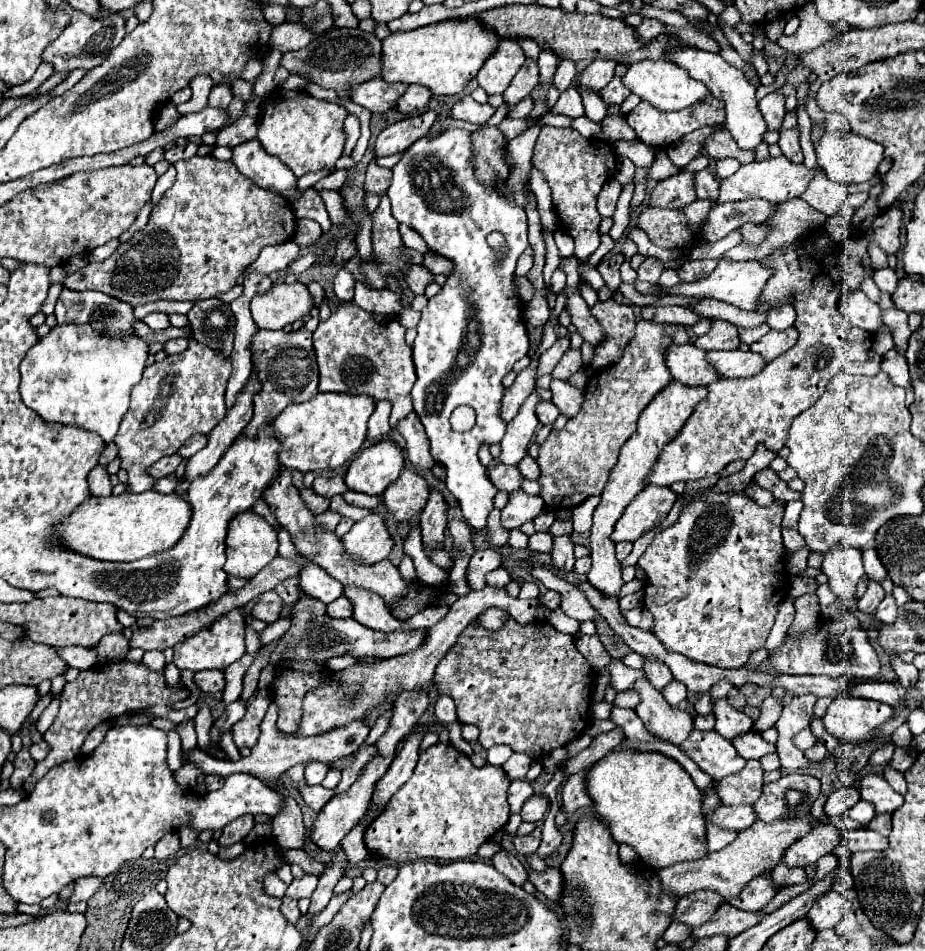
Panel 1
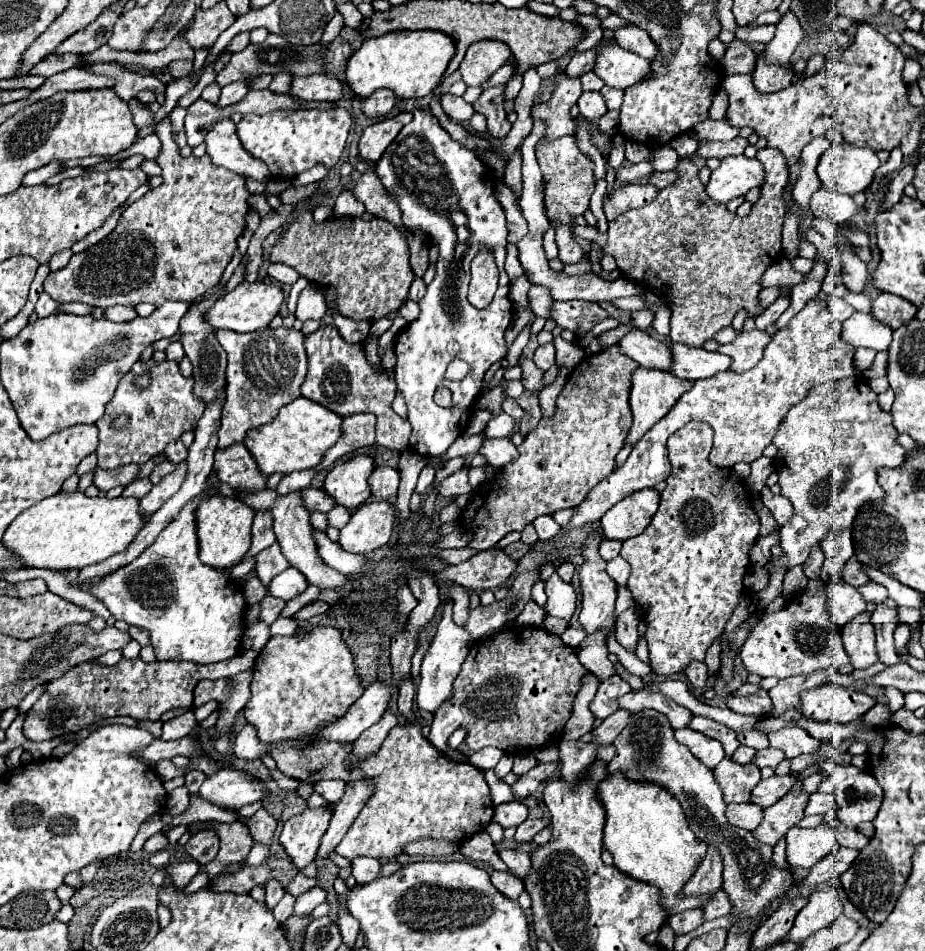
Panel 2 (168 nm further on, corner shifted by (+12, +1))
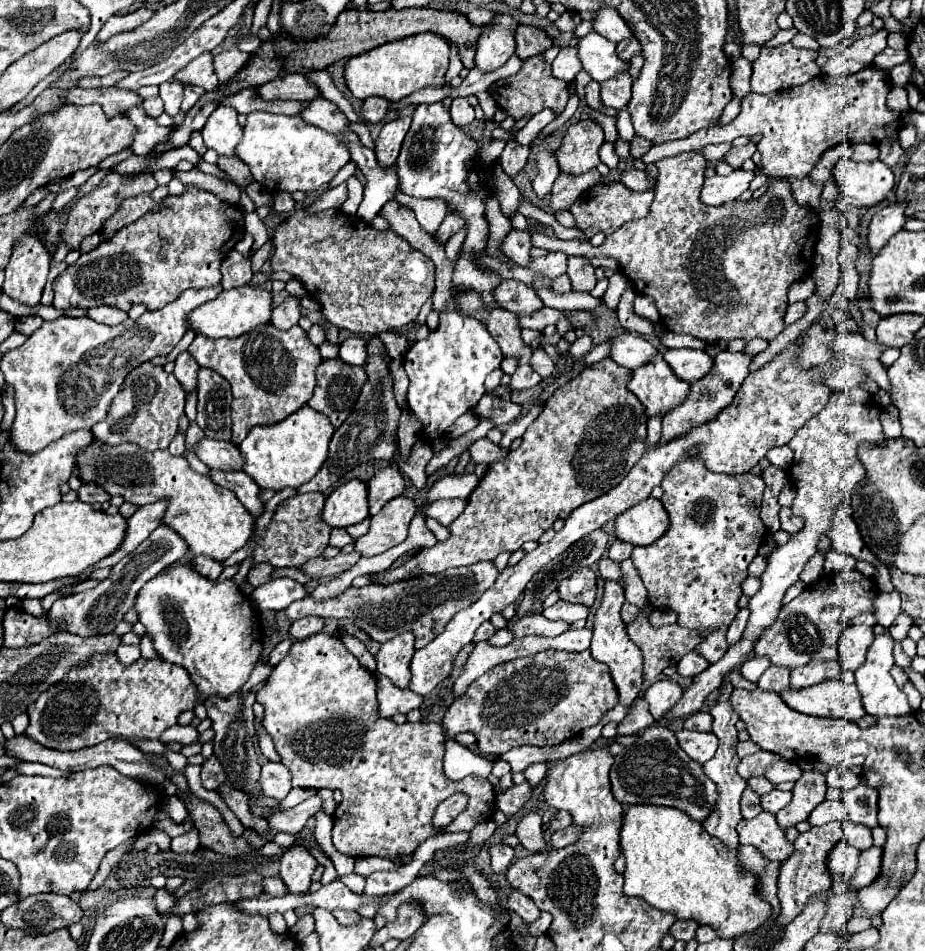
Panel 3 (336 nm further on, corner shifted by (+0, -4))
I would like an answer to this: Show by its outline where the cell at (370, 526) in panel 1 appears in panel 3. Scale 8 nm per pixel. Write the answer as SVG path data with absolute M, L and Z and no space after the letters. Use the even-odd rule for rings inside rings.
M400 495L388 501L380 513L370 517L370 531L356 539L356 551L360 551L364 557L372 557L402 543L414 515L416 503L412 499Z

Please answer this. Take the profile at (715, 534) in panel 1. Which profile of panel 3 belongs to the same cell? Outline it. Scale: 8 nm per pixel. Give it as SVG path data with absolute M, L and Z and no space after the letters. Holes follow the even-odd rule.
M688 457L674 465L672 473L664 477L660 487L664 491L660 501L670 515L670 529L652 545L634 547L630 559L648 591L650 607L674 609L678 613L678 623L688 629L698 629L698 631L704 631L710 627L716 629L708 633L702 639L702 643L696 647L696 651L702 653L702 657L708 663L716 663L728 651L724 633L738 613L738 599L742 595L740 585L748 577L748 565L752 563L758 547L768 535L760 519L760 503L762 503L762 493L766 485L762 477L756 477L750 473L742 473L742 475L712 473L698 459Z

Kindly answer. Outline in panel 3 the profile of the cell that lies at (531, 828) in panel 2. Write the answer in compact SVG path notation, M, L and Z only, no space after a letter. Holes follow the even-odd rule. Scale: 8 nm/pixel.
M558 811L556 813L556 819L550 823L550 831L556 833L560 829L566 829L570 823L572 823L572 815L568 811Z

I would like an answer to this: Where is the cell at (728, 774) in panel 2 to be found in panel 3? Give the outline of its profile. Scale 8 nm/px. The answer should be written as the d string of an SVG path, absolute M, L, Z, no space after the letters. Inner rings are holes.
M744 789L742 801L740 801L740 813L744 819L752 819L762 811L760 807L760 795L754 793L752 789Z

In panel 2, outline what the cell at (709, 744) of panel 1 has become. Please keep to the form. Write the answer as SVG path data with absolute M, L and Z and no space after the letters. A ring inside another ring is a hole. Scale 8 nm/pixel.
M682 728L682 730L676 730L674 732L674 738L684 744L702 764L706 764L710 770L716 768L716 764L720 764L720 760L726 758L726 752L722 748L720 742L700 734L700 732L694 732L690 728Z

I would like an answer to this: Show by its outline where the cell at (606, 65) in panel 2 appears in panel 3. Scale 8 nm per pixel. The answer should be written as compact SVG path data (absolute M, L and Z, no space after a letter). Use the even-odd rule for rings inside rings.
M590 33L578 39L576 49L582 69L598 83L614 77L620 71L628 71L630 67L630 63L618 59L616 43L608 41L606 37L600 37L598 33Z

